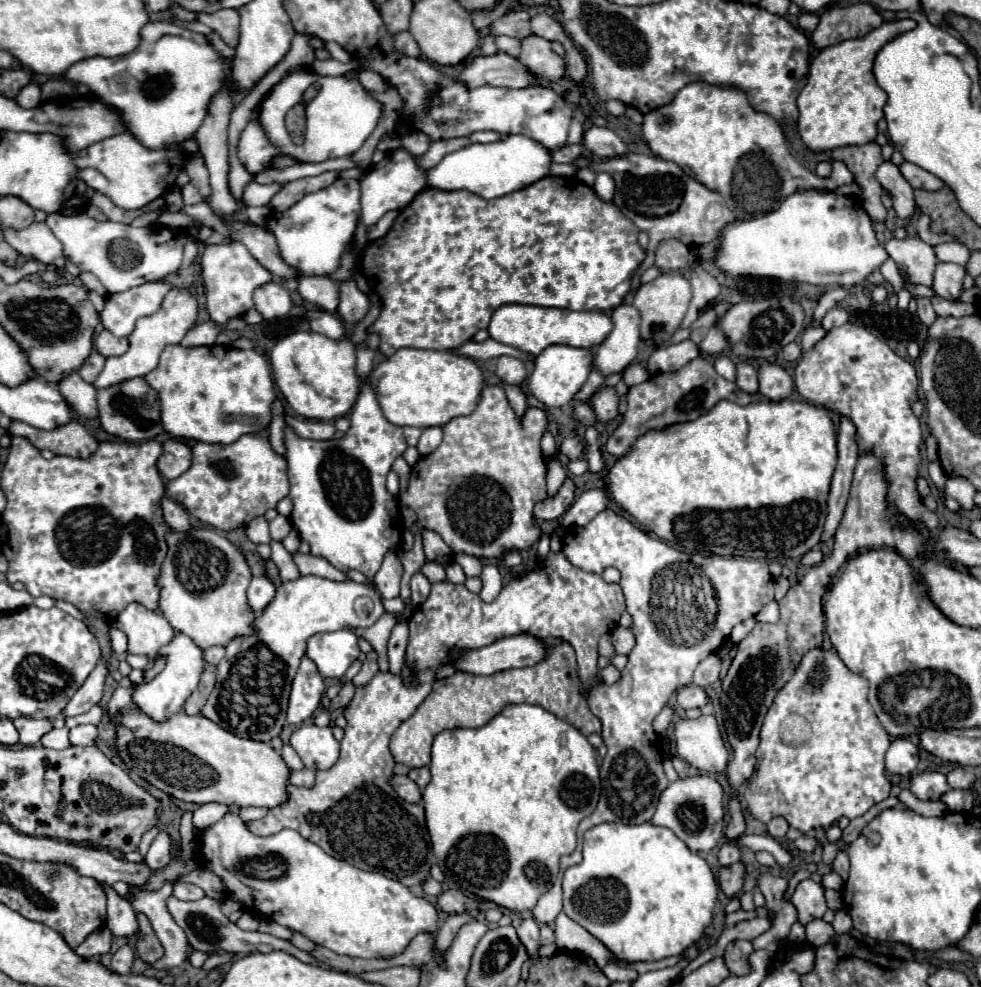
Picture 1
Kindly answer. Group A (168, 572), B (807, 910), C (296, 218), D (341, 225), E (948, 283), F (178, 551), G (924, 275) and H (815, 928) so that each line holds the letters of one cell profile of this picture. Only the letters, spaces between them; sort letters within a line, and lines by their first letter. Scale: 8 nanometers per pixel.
A F
B
C D
E
G
H

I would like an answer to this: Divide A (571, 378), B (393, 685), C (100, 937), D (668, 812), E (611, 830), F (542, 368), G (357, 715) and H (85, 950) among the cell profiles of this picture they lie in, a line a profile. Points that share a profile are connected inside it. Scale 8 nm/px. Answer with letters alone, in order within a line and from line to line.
A F
B G
C H
D
E

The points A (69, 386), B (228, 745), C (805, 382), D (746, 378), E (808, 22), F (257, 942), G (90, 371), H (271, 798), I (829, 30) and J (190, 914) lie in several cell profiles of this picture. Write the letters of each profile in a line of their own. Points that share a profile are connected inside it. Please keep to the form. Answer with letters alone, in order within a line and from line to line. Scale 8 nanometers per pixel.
A
B H
C
D
E
F J
G
I

